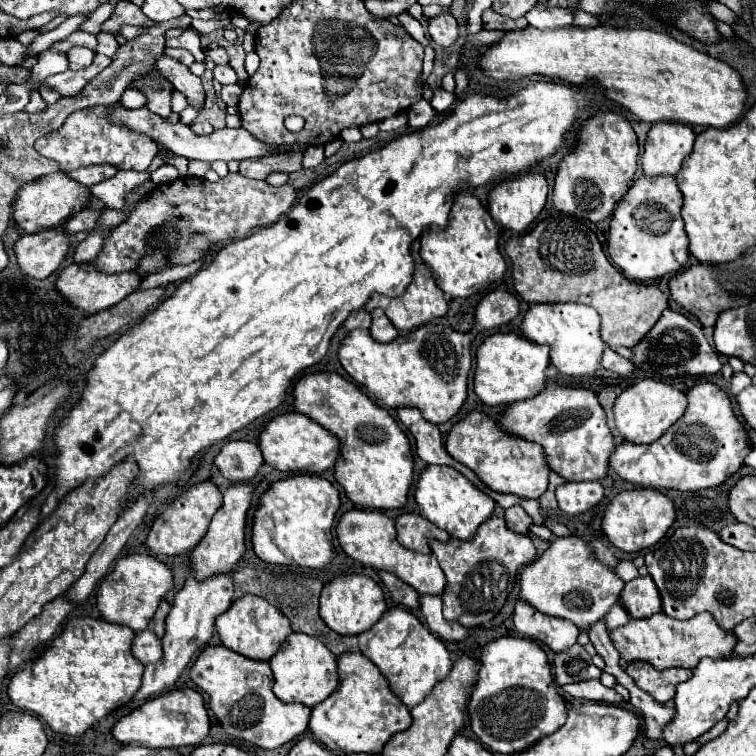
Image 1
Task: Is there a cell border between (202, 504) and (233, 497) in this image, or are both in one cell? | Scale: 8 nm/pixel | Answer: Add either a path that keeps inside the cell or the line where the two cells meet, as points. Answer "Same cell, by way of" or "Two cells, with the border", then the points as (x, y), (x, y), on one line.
Two cells, with the border (190, 552), (197, 547), (197, 544), (202, 541), (204, 535), (208, 532), (208, 527), (214, 513), (222, 506), (223, 493)

